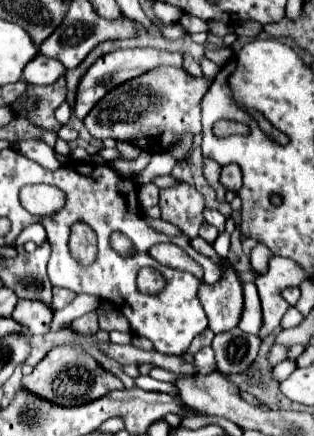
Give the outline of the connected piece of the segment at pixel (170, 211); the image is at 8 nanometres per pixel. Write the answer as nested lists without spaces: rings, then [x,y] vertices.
[[[182,182],[174,188],[160,190],[160,210],[162,220],[178,226],[190,238],[198,236],[198,230],[204,222],[204,198],[196,188]]]

